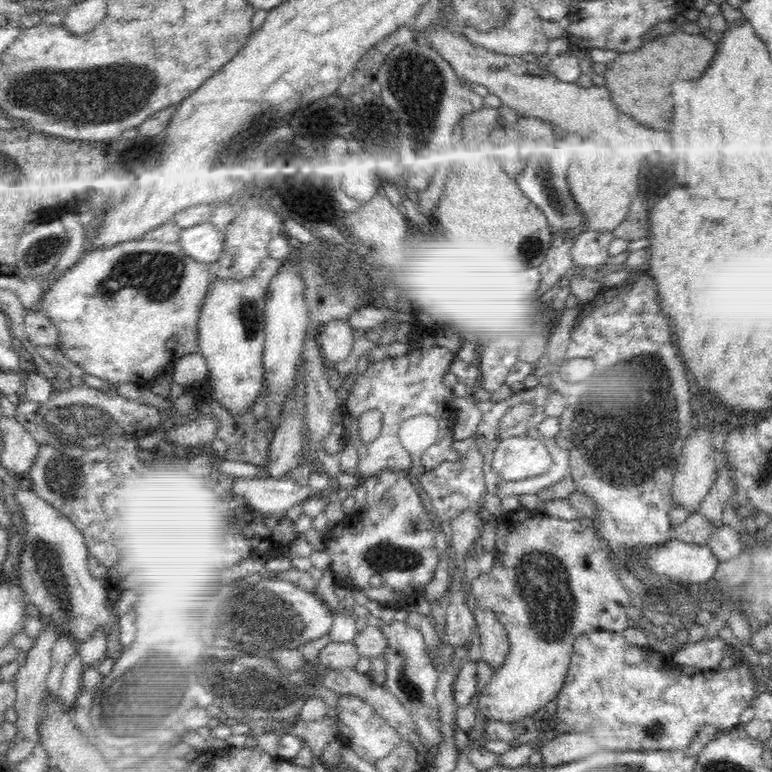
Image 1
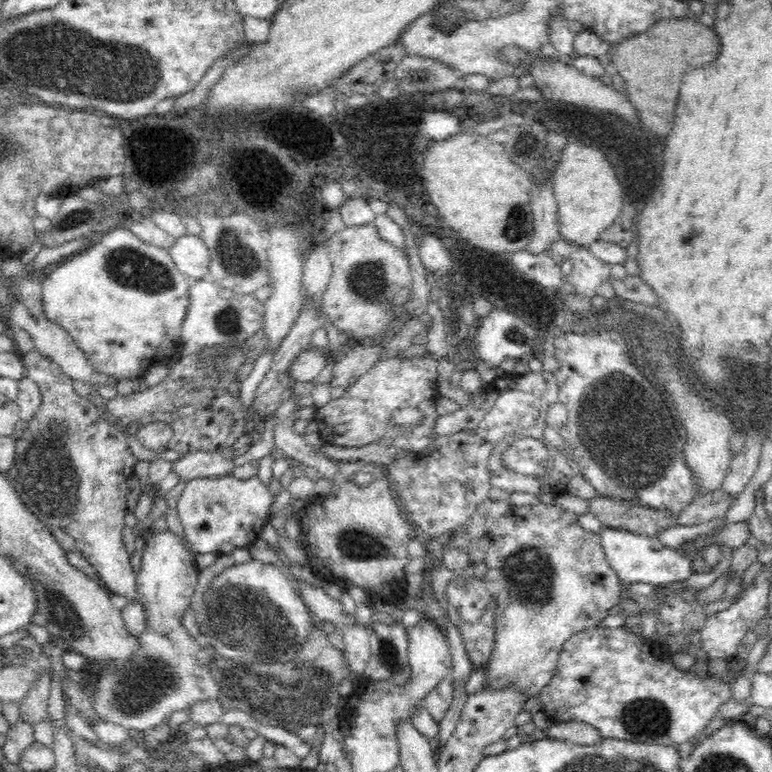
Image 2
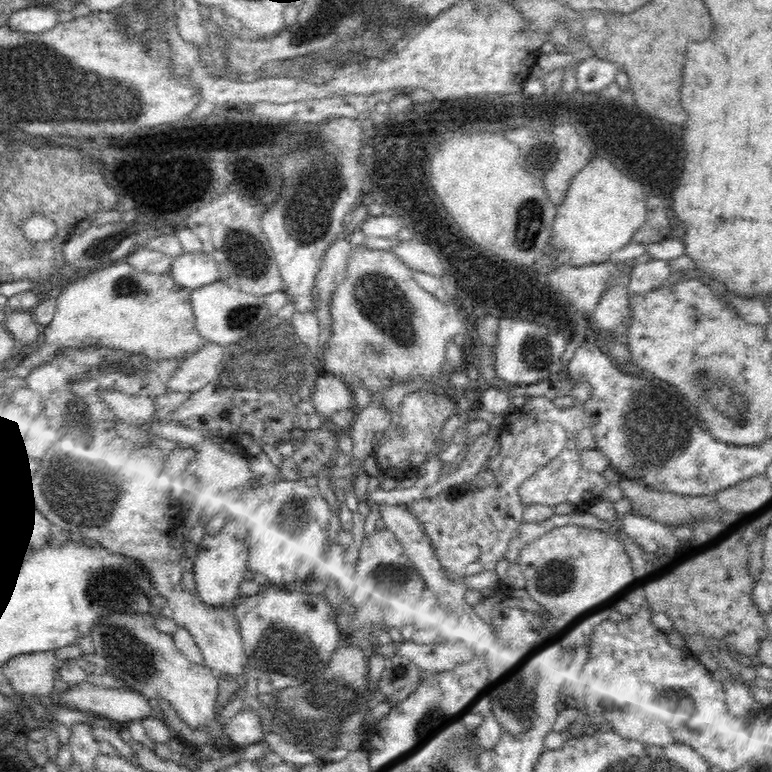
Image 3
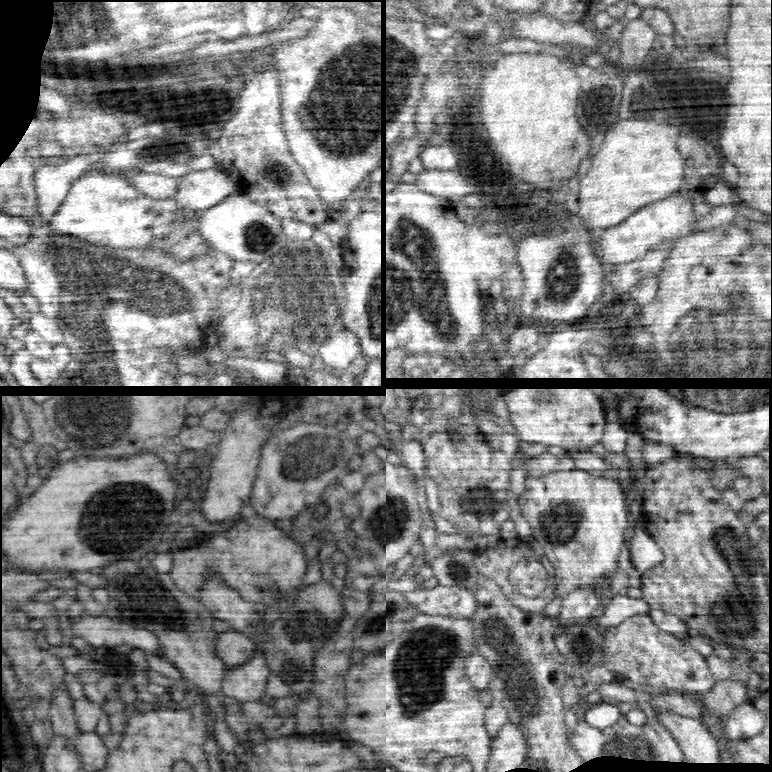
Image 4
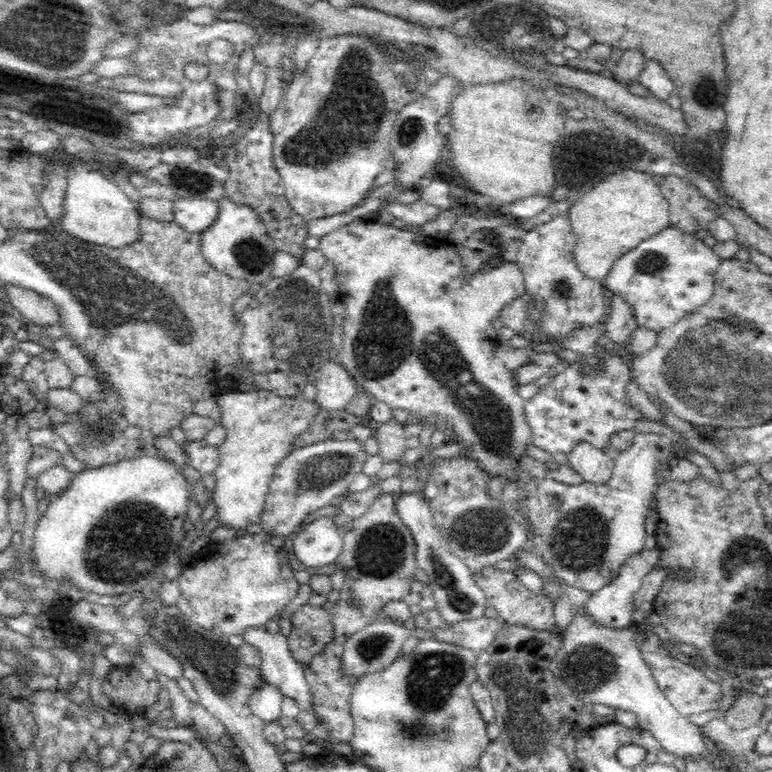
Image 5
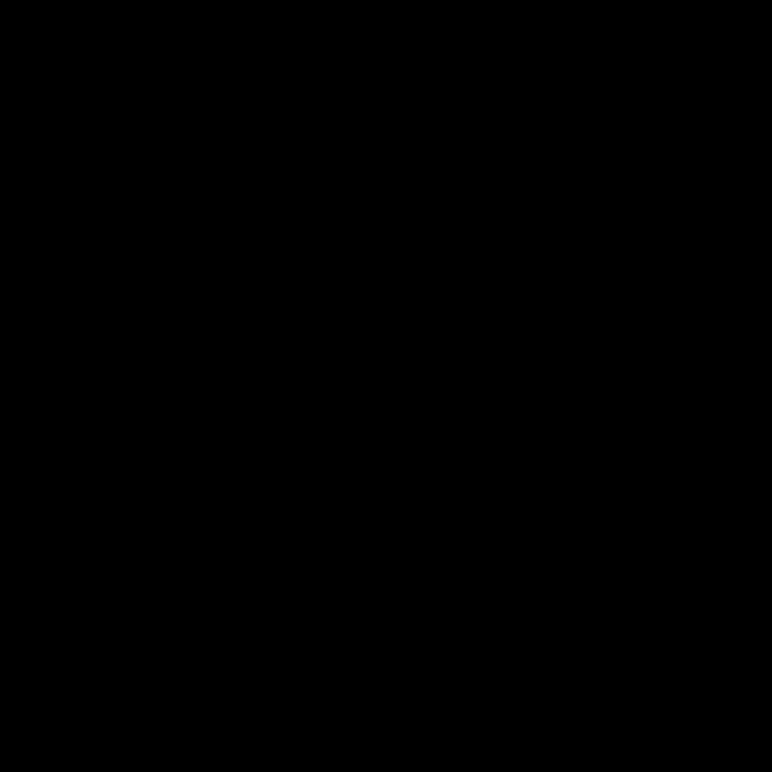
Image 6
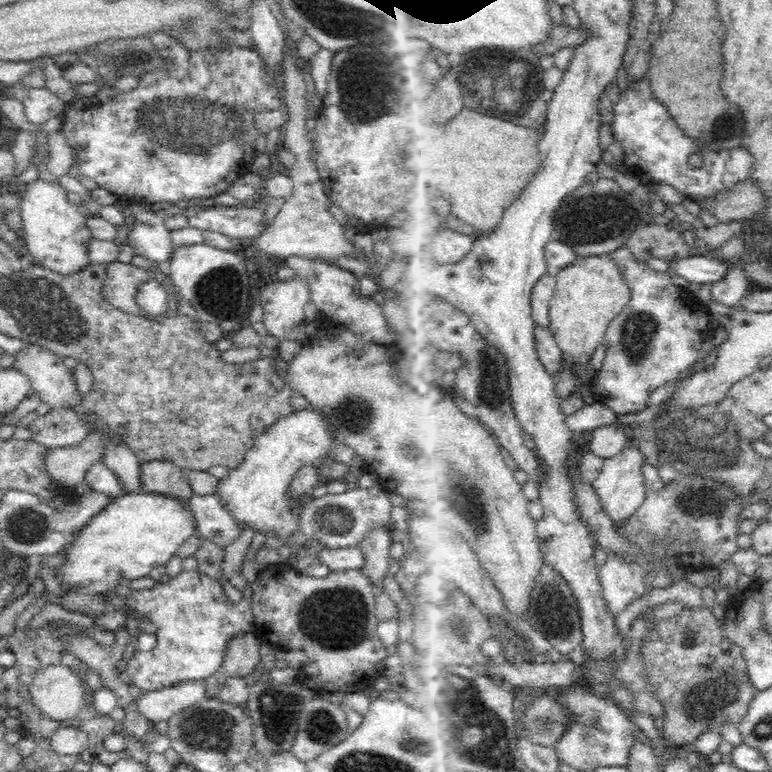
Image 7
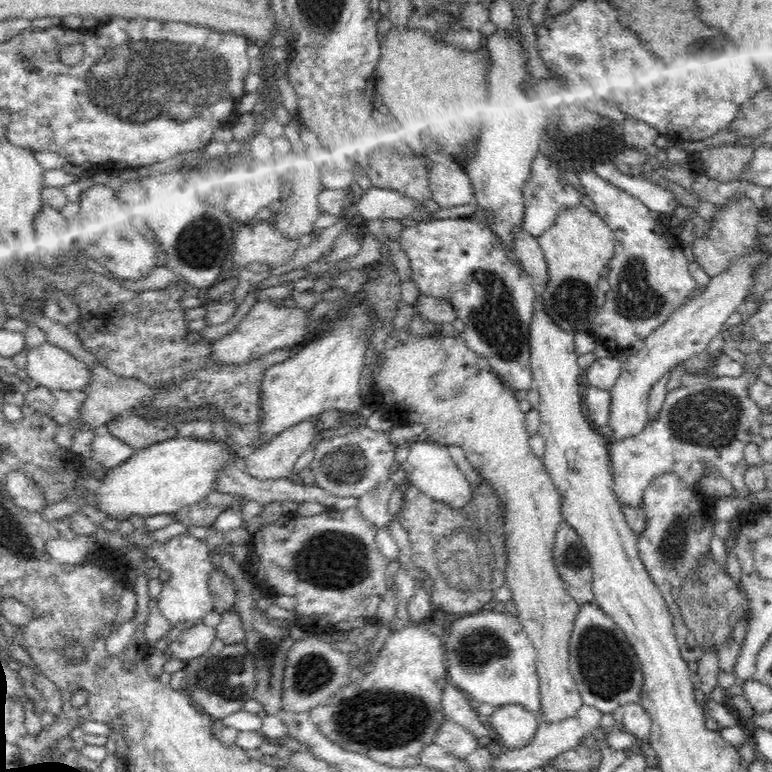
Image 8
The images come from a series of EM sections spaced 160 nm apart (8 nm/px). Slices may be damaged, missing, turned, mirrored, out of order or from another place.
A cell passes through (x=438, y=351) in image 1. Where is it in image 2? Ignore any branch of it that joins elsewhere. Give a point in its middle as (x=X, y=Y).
(x=357, y=419)

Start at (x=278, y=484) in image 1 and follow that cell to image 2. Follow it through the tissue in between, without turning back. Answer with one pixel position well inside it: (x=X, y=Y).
(x=197, y=465)

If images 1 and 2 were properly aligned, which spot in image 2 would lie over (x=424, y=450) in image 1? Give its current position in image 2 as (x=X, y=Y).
(x=408, y=441)

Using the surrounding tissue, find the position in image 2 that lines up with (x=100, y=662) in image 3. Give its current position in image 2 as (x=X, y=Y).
(x=57, y=644)

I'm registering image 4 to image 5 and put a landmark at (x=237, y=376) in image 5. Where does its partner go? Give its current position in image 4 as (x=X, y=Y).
(x=238, y=343)

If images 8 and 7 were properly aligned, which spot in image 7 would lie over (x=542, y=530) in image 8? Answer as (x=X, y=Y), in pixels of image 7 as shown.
(x=531, y=589)

